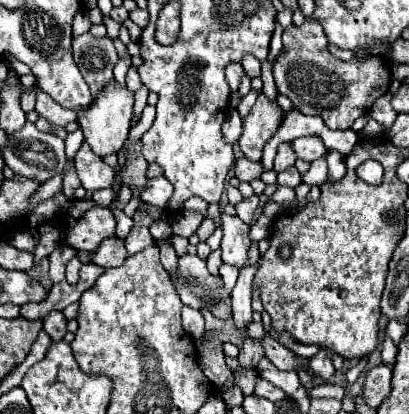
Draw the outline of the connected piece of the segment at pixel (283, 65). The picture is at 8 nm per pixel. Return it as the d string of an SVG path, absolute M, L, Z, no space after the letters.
M308 17L302 25L290 25L282 35L282 51L274 63L276 87L286 95L294 107L304 115L320 115L330 129L350 129L352 123L368 113L378 97L382 97L392 81L388 61L380 55L354 57L352 61L340 61L328 51L322 25Z

